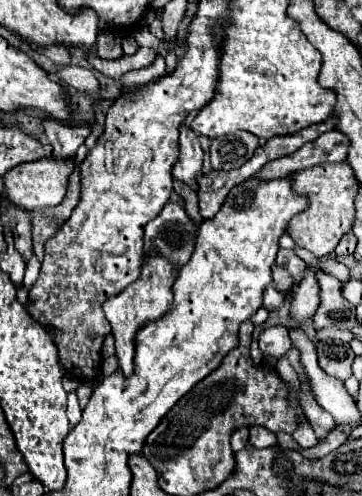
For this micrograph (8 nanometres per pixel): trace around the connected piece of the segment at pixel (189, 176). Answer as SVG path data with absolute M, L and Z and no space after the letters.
M183 121L179 125L179 157L173 165L173 177L191 185L197 189L197 175L201 175L201 163L203 163L203 149L199 145L199 137L189 129L189 125Z

